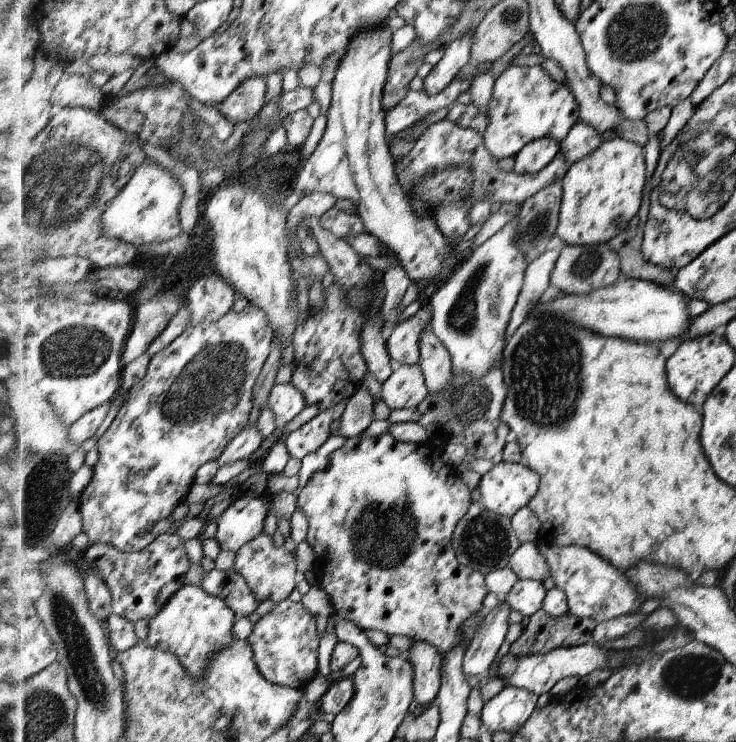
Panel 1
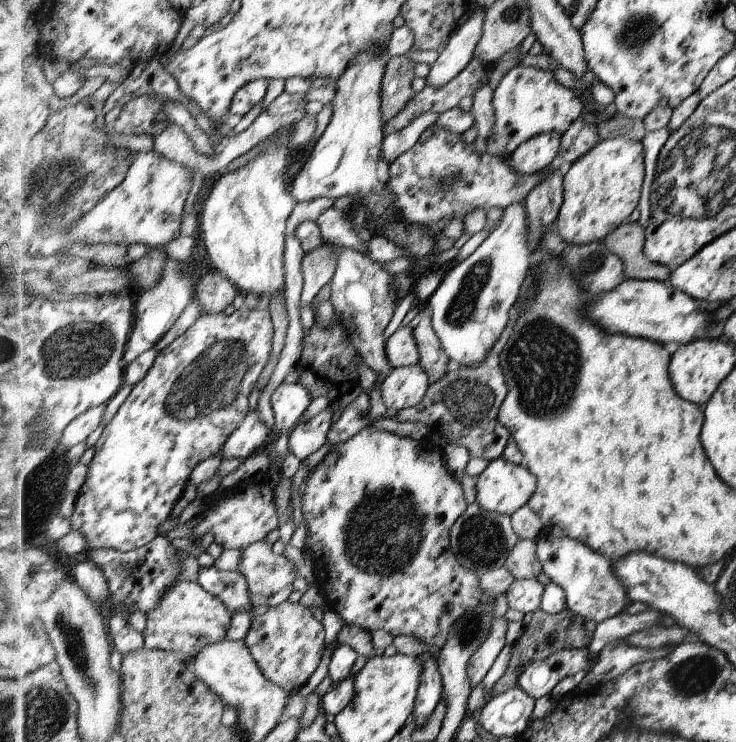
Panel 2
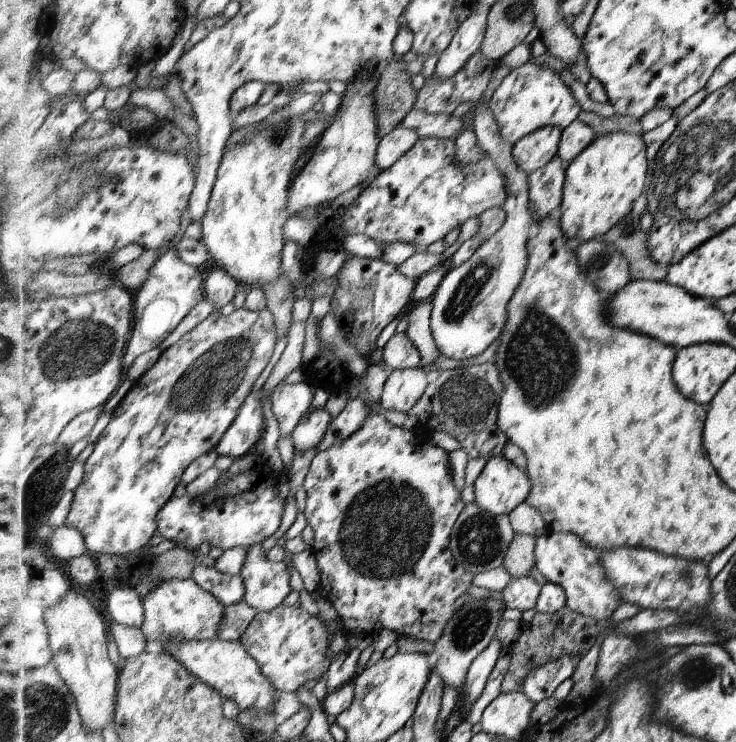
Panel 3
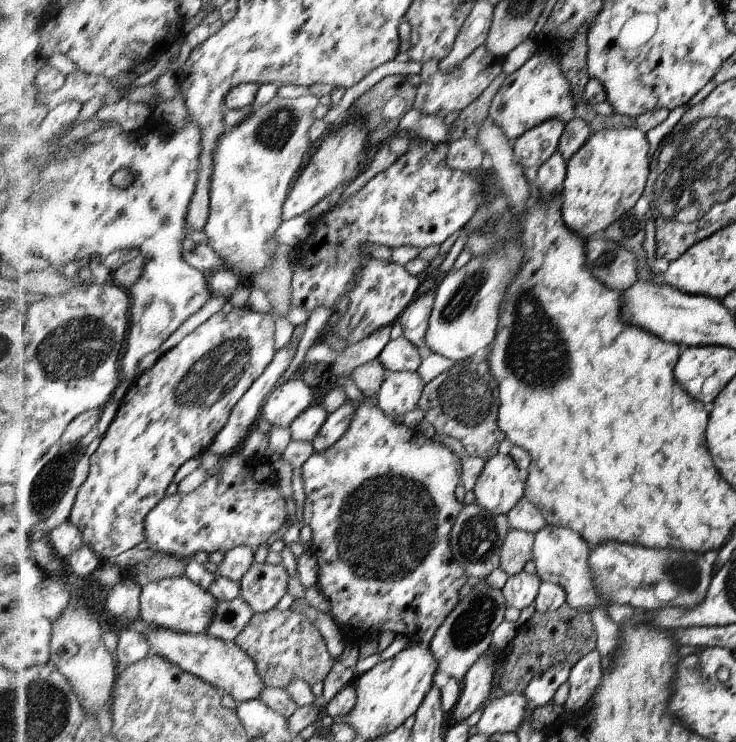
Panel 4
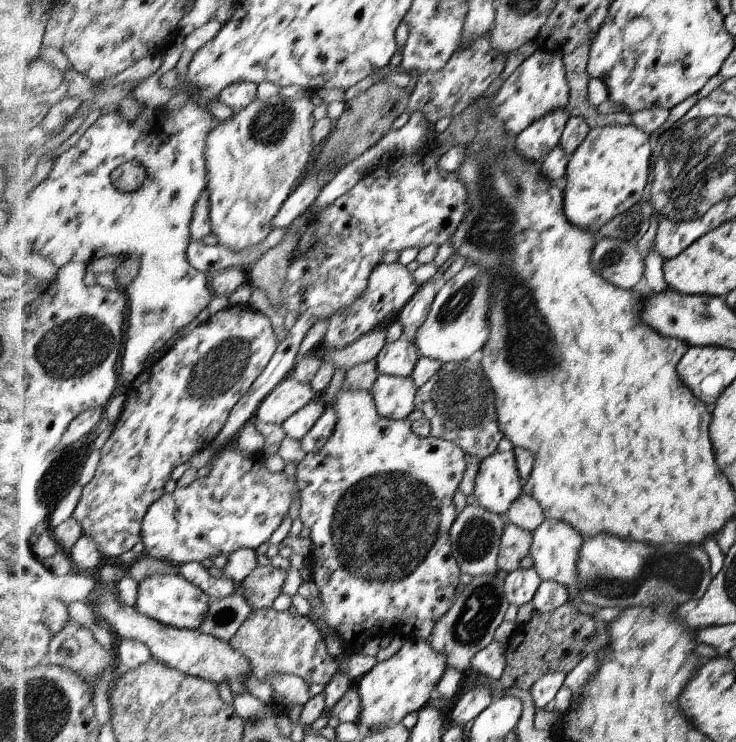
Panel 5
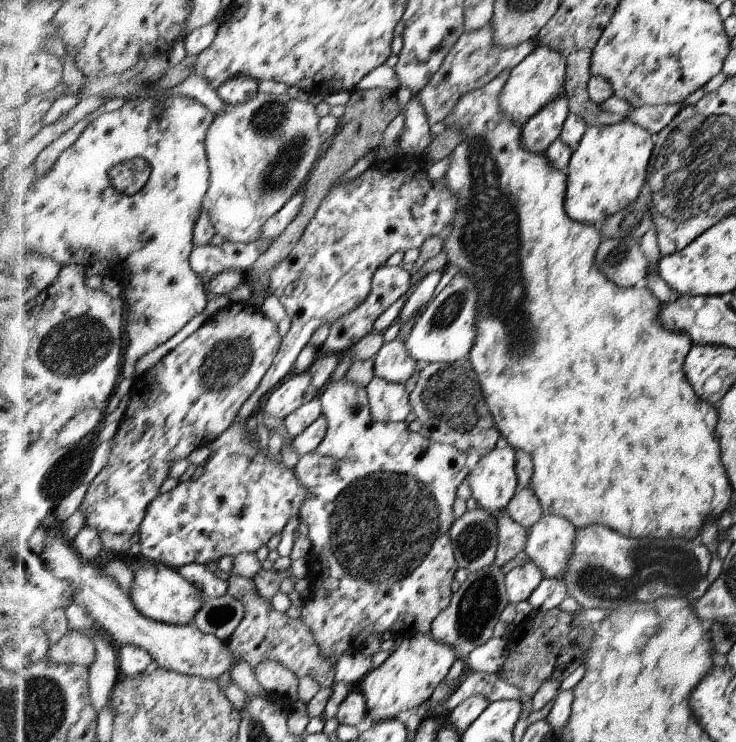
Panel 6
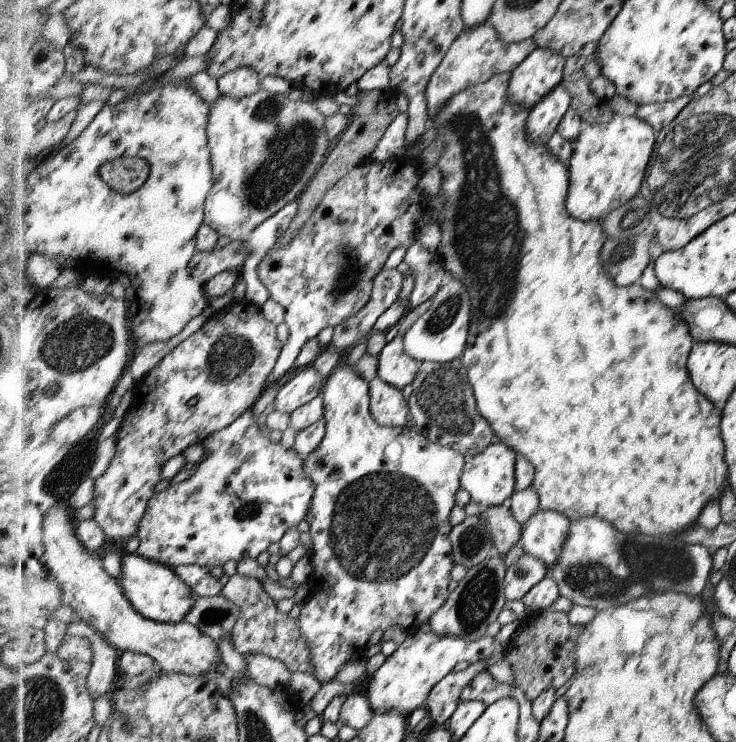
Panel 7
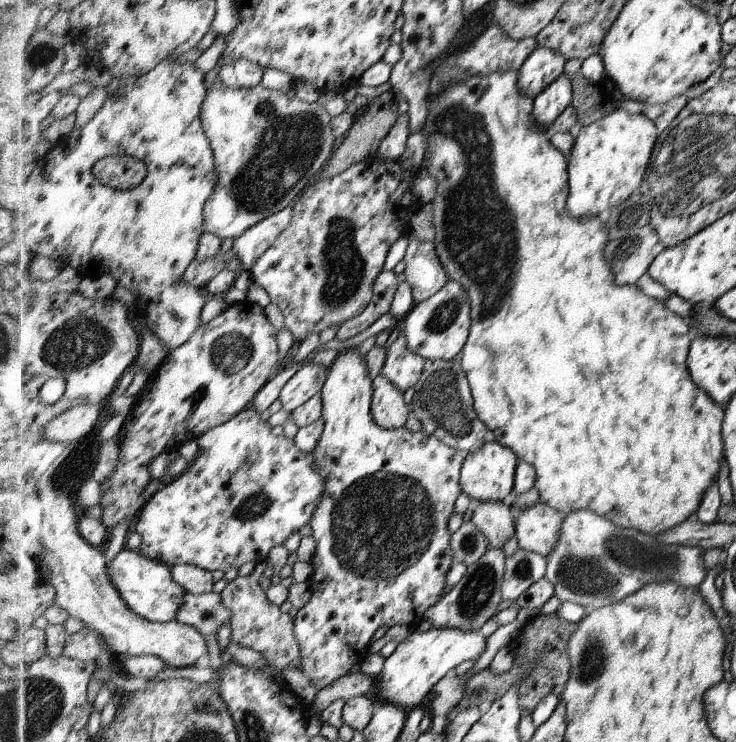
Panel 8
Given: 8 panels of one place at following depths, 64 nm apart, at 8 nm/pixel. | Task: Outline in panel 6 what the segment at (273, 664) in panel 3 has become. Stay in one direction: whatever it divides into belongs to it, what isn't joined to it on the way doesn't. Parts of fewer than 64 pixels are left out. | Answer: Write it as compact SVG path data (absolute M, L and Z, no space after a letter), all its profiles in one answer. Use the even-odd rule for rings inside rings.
M234 574L228 582L230 584L229 594L241 599L247 609L242 625L228 642L229 648L240 657L230 670L231 680L235 684L244 688L248 692L248 696L267 694L258 682L254 671L254 668L267 659L282 664L295 673L298 678L312 677L320 684L320 687L329 688L334 684L335 666L323 656L323 653L319 652L319 645L315 644L315 637L301 618L294 620L285 613L274 610L271 602L260 595L255 579L242 578L241 575Z

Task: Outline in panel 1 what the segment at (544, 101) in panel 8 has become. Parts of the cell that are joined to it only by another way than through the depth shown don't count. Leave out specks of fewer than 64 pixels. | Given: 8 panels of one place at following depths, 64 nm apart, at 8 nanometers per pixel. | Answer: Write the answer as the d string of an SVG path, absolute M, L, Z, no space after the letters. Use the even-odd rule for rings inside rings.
M543 138L528 143L518 155L514 157L513 171L516 174L536 174L548 166L554 156L560 152L560 144L552 138Z

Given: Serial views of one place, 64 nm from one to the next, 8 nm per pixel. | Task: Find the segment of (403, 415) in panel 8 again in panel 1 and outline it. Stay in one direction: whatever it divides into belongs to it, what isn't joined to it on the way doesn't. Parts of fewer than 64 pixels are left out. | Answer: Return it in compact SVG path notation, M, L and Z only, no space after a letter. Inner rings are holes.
M418 363L397 367L381 386L382 401L391 411L416 408L429 393Z

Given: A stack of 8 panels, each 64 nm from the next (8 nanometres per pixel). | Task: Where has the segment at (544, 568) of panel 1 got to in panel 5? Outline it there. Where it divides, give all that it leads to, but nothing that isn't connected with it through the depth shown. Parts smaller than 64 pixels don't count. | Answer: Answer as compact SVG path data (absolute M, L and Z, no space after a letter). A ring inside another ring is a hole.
M506 521L497 557L498 570L508 574L520 568L520 561L529 554L531 541L532 533Z

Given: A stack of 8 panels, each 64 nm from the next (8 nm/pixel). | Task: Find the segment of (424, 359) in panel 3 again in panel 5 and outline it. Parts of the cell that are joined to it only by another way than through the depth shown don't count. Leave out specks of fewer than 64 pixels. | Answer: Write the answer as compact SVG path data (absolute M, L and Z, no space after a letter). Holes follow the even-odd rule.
M430 278L417 288L412 298L396 314L395 320L398 320L402 324L404 336L410 341L415 338L418 328L421 327L427 318L437 292L437 285Z

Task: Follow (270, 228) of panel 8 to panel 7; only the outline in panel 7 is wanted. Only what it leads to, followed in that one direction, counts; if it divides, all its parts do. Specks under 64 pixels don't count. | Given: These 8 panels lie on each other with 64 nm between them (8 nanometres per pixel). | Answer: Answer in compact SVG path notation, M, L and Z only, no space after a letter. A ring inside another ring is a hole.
M292 200L270 219L264 220L264 224L256 228L256 232L252 232L252 236L244 243L248 250L248 260L241 273L247 283L247 299L254 304L264 306L264 302L269 298L268 288L260 280L260 263L267 252L276 245L276 240L279 240L294 222L298 210L299 202Z

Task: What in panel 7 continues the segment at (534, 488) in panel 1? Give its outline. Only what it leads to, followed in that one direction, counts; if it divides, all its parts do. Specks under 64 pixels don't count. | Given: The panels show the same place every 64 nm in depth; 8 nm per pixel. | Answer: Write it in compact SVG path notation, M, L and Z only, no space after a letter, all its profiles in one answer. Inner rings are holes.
M490 444L474 456L464 467L462 487L471 496L471 501L483 507L500 506L508 502L515 491L515 461L518 454L505 444Z

